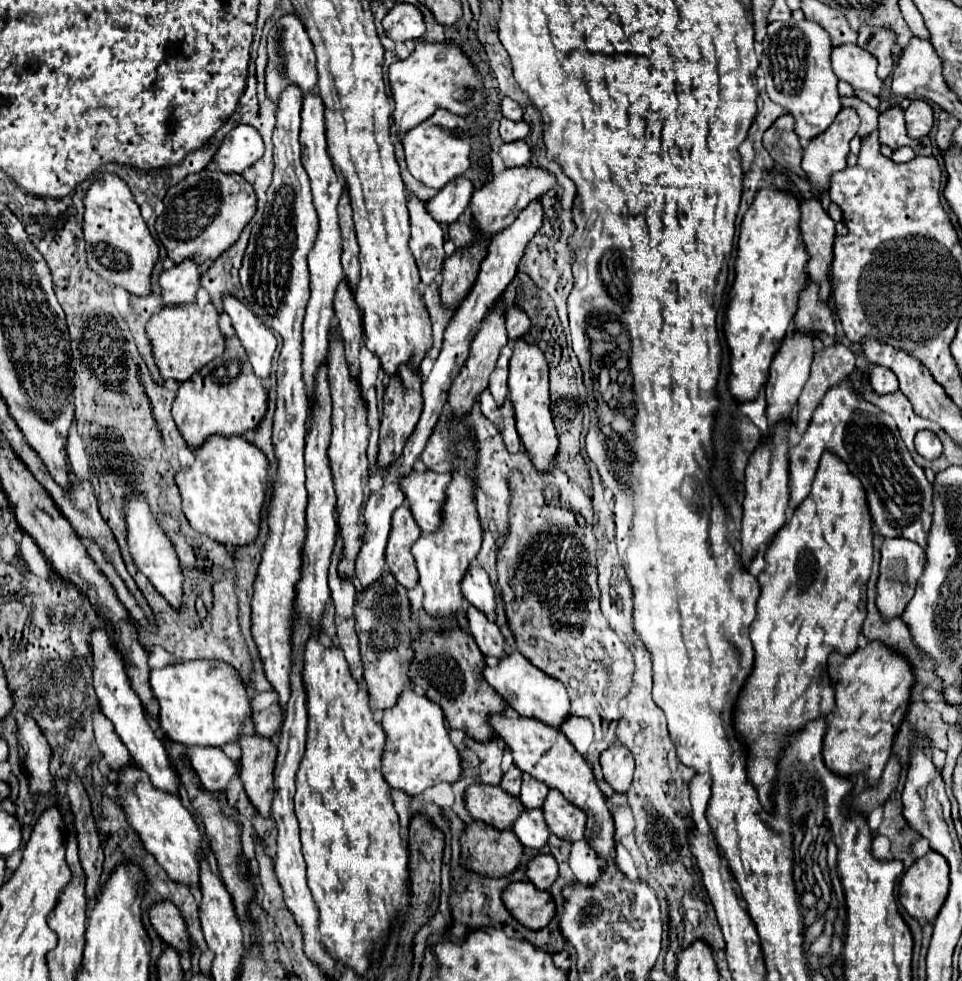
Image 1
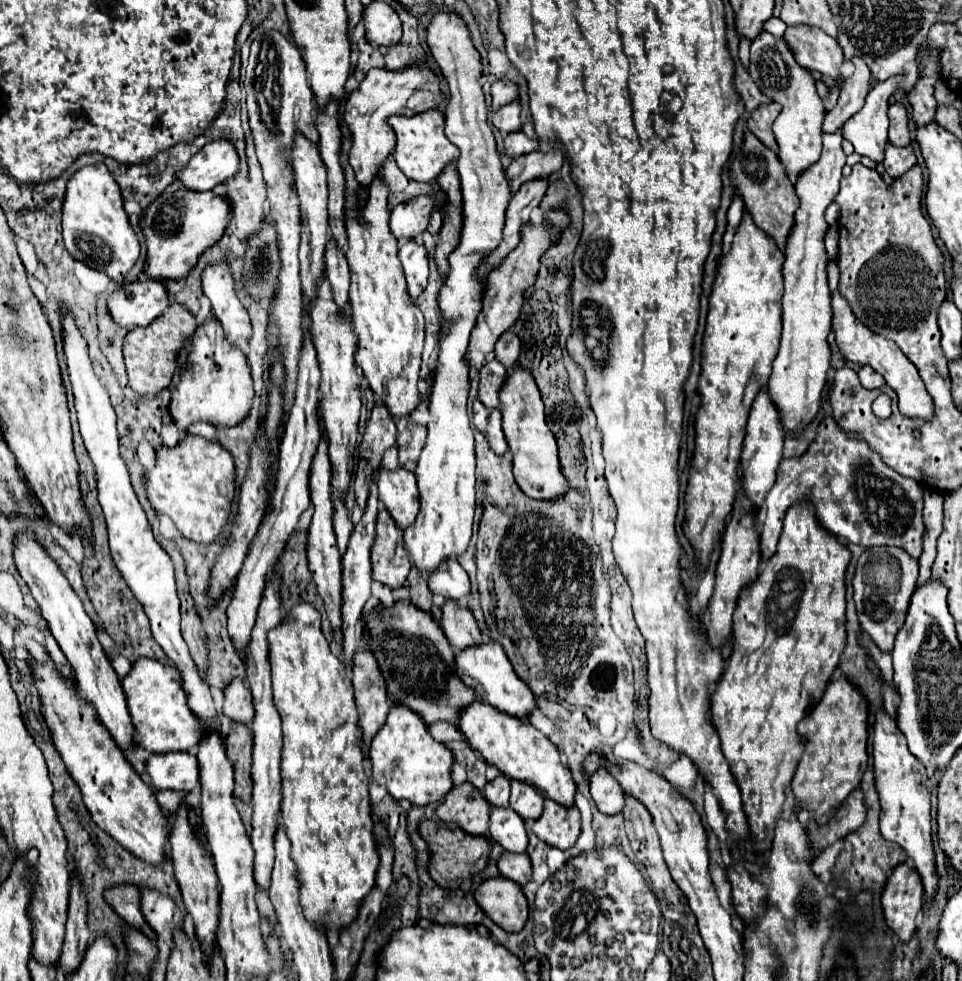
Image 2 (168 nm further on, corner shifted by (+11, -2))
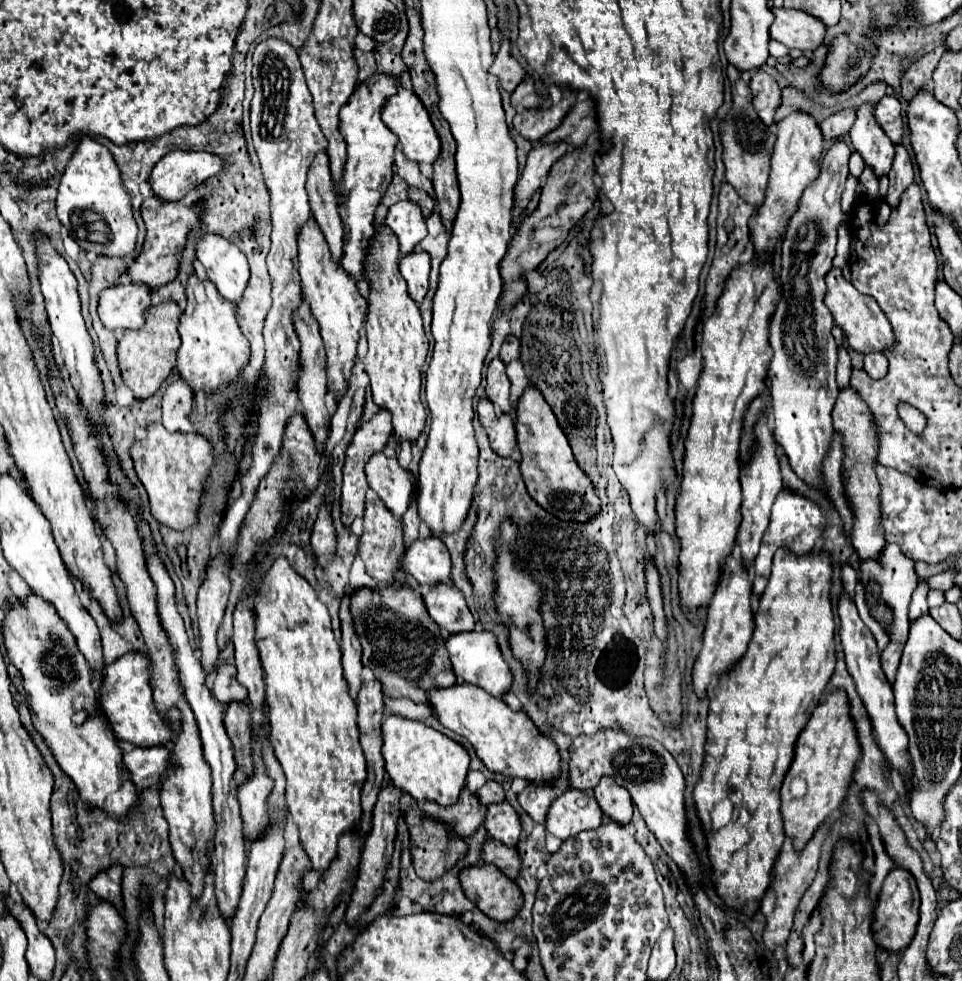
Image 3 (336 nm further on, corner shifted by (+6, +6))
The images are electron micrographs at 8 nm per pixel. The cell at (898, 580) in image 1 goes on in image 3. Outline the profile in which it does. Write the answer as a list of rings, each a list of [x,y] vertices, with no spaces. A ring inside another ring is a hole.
[[[886,544],[878,560],[862,560],[860,562],[860,572],[862,572],[862,586],[864,586],[864,592],[866,592],[866,604],[872,606],[872,602],[876,602],[876,598],[872,598],[872,594],[868,592],[868,584],[870,584],[868,578],[872,578],[880,586],[880,594],[878,596],[892,610],[892,622],[886,626],[890,642],[888,642],[886,650],[882,652],[882,670],[884,670],[886,678],[892,682],[892,678],[896,676],[896,668],[898,668],[898,662],[900,662],[900,656],[902,656],[904,642],[908,638],[908,626],[910,626],[908,606],[910,606],[910,600],[912,600],[912,592],[918,586],[918,574],[916,574],[916,568],[914,568],[914,560],[908,558],[900,550],[898,544]]]

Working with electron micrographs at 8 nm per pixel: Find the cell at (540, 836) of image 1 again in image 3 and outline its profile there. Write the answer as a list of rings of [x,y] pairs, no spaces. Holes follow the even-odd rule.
[[[508,802],[490,804],[484,826],[486,826],[488,834],[492,838],[500,840],[502,844],[508,844],[508,846],[516,846],[518,844],[518,838],[520,838],[520,832],[522,832],[522,824],[520,824],[518,812]]]

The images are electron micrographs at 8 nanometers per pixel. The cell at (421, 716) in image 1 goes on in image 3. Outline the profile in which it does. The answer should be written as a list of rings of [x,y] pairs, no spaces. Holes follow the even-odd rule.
[[[392,714],[382,722],[382,756],[386,762],[386,772],[392,778],[392,784],[416,800],[434,800],[442,806],[450,806],[458,800],[460,790],[466,784],[466,772],[470,764],[468,752],[442,732]]]

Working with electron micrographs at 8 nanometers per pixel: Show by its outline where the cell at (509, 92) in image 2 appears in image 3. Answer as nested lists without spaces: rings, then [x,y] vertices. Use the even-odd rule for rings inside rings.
[[[502,38],[502,46],[496,54],[496,60],[490,68],[490,72],[498,78],[500,86],[506,90],[506,92],[512,92],[526,76],[524,68],[510,56],[510,42],[508,38]]]

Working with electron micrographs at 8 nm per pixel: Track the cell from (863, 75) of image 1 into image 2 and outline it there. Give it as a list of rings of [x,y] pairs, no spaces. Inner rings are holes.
[[[787,26],[783,40],[791,46],[799,66],[837,78],[843,64],[843,50],[837,40],[815,26]]]

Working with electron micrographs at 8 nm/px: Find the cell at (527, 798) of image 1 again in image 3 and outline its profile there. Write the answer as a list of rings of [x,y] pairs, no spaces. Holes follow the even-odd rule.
[[[528,782],[528,786],[518,794],[518,802],[520,806],[530,814],[530,818],[538,824],[544,824],[546,820],[546,812],[552,804],[552,800],[556,798],[556,790],[550,784],[536,784],[536,782]]]

